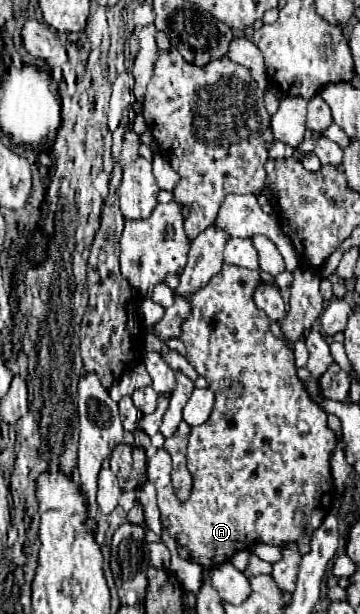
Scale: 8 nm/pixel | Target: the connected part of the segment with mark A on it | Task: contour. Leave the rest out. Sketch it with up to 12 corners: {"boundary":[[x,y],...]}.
{"boundary":[[232,264],[180,340],[216,392],[162,524],[206,572],[330,512],[336,444]]}

